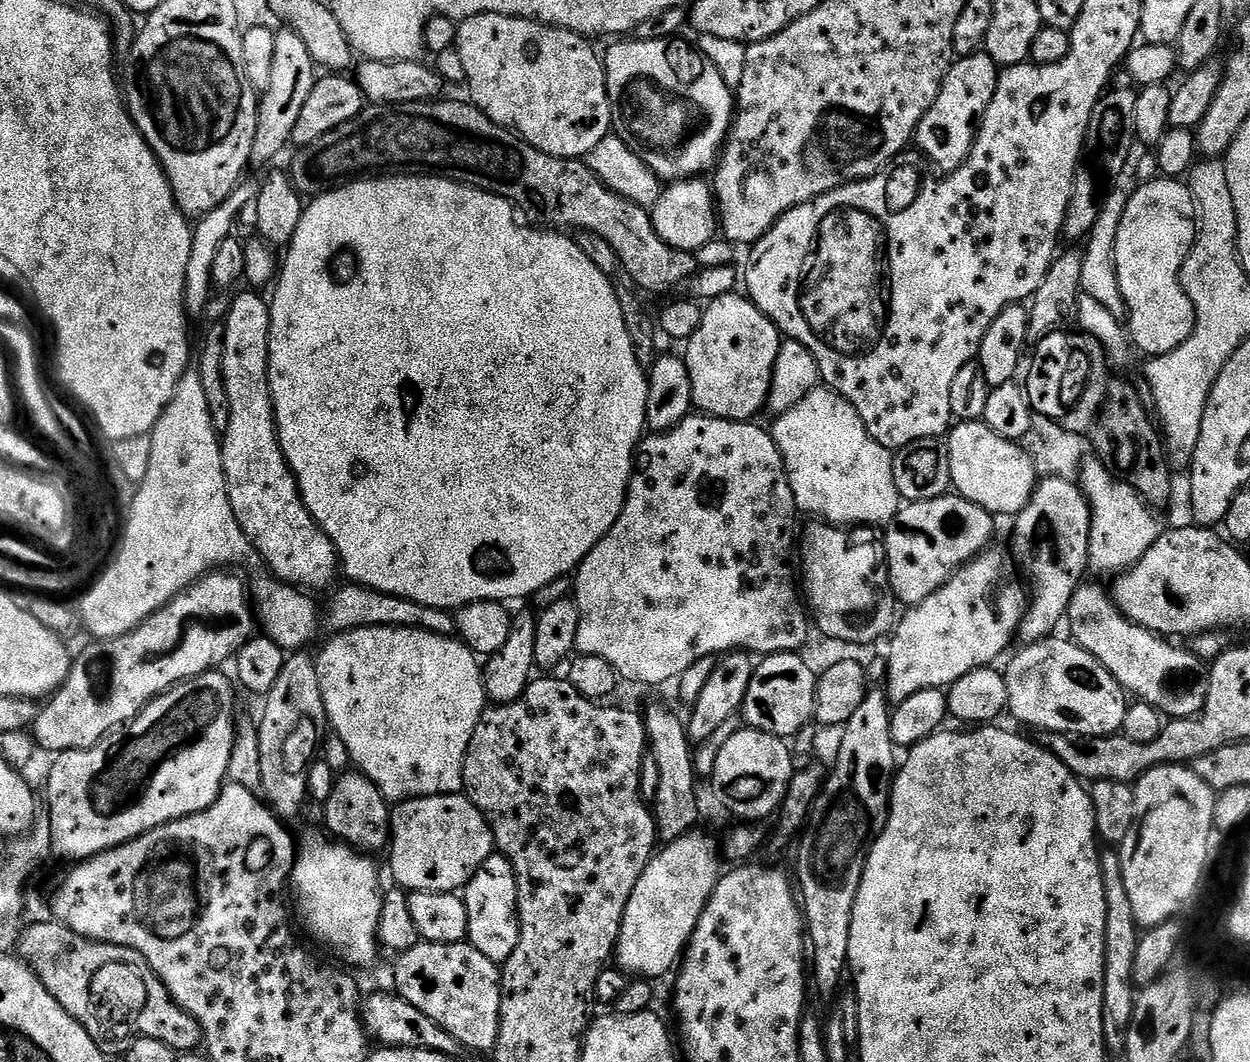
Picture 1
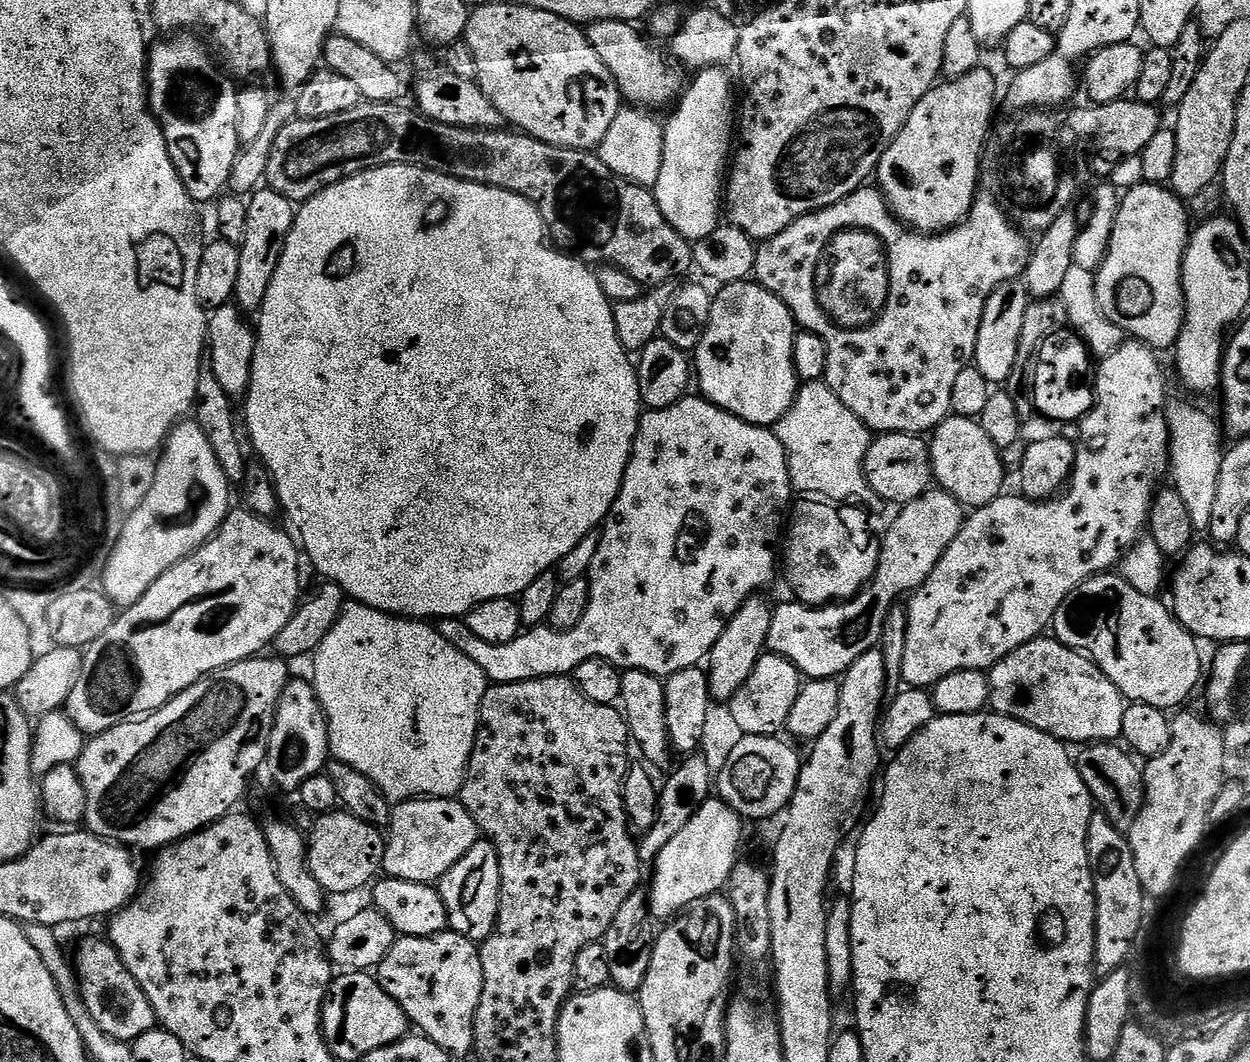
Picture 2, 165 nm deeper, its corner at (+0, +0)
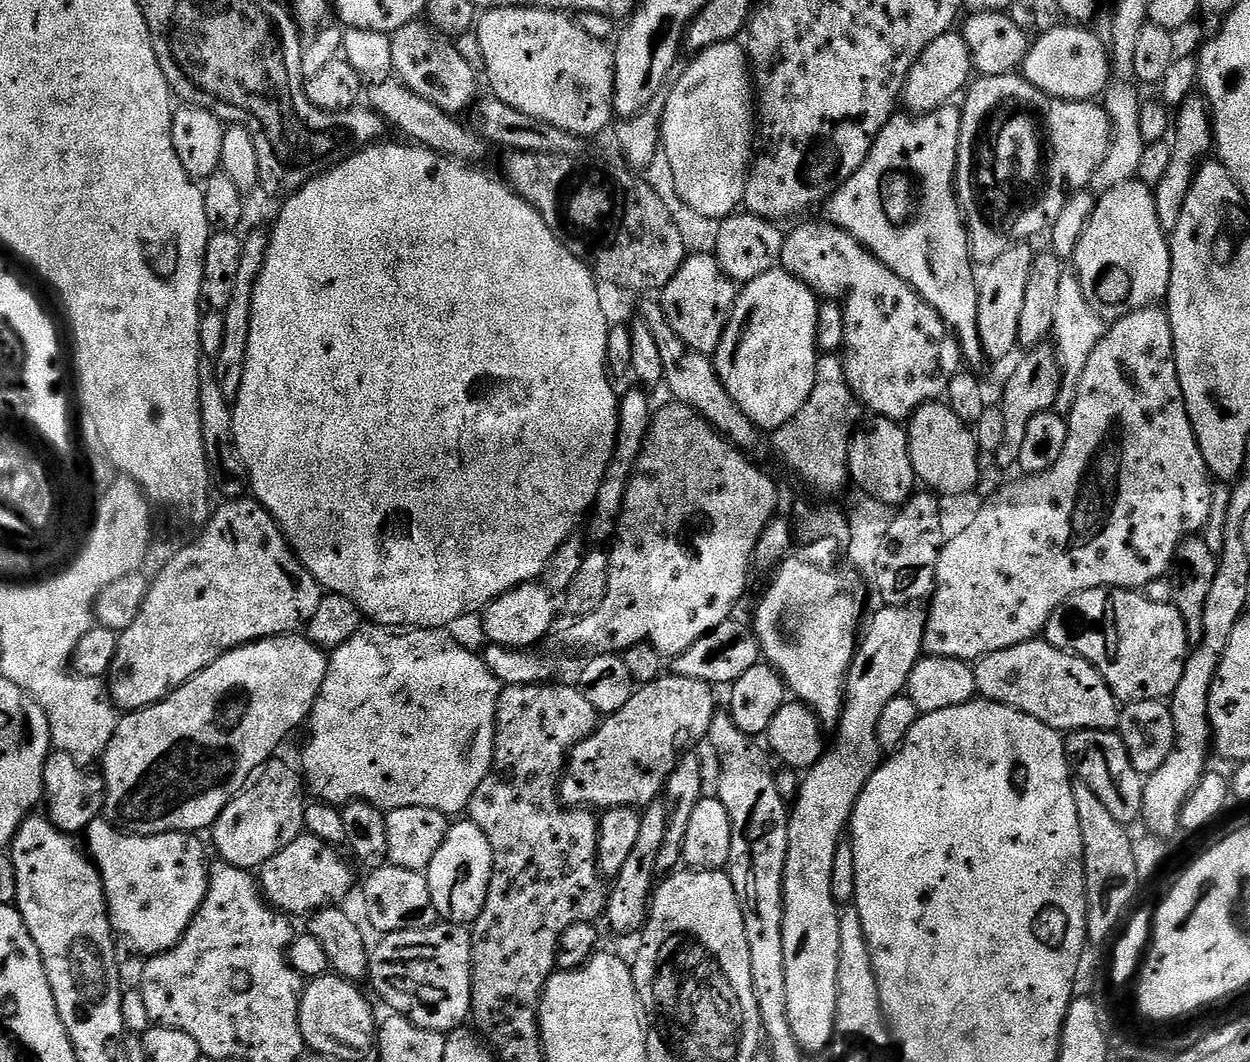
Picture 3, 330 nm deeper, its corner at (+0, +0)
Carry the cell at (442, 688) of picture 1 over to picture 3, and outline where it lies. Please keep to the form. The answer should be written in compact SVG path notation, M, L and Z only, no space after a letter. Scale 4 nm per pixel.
M369 623L367 626L361 626L349 640L342 642L342 646L331 649L326 678L322 682L319 694L316 695L310 723L307 725L308 741L304 744L304 753L300 756L300 764L298 763L303 783L309 793L312 791L316 795L313 797L317 801L343 806L351 804L353 800L365 800L367 804L373 804L381 810L422 806L438 810L449 818L459 817L467 809L474 790L492 767L492 751L496 741L496 703L502 684L487 668L483 655L476 653L475 656L470 649L463 648L450 633L451 631L439 628L397 630L382 624Z

